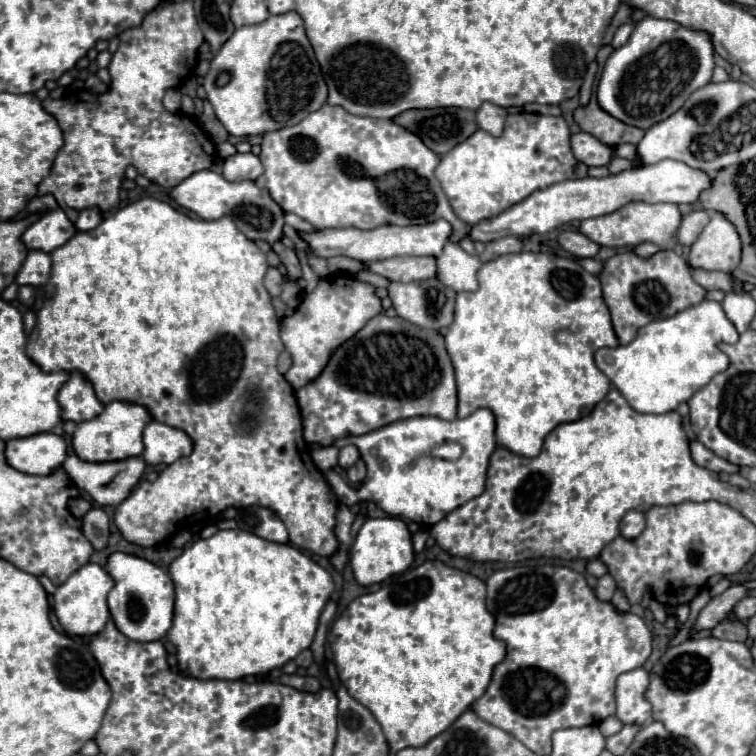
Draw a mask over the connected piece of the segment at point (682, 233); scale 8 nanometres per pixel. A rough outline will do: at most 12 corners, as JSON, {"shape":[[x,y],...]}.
{"shape":[[695,210],[681,220],[677,240],[691,246],[707,226],[709,214]]}

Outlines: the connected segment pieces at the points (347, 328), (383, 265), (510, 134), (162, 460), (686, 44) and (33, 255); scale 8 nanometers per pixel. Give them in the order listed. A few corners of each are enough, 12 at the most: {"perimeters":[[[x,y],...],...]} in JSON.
{"perimeters":[[[323,278],[281,340],[301,388],[327,356],[381,312],[371,284]],[[395,256],[365,264],[395,282],[435,276],[431,256]],[[509,114],[435,170],[469,226],[573,180],[563,116]],[[149,422],[141,458],[173,464],[191,454],[191,438],[177,428]],[[647,16],[607,58],[597,102],[647,130],[713,68],[707,34]],[[29,250],[17,284],[43,286],[51,256]]]}

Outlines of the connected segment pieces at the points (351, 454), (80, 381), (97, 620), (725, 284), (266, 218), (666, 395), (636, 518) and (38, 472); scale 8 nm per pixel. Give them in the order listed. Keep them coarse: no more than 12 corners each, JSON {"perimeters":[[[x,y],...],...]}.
{"perimeters":[[[355,446],[339,450],[339,466],[351,468],[359,460]],[[79,372],[63,384],[61,418],[91,420],[103,412]],[[85,564],[53,594],[71,636],[95,636],[109,622],[111,576]],[[691,270],[695,282],[705,290],[731,292],[729,272]],[[201,170],[169,196],[249,240],[281,238],[283,210],[251,180]],[[703,300],[595,352],[629,406],[665,414],[727,368],[739,338]],[[631,510],[619,526],[621,536],[631,540],[645,530],[645,514]],[[51,432],[9,440],[7,464],[31,476],[57,472],[65,440]]]}

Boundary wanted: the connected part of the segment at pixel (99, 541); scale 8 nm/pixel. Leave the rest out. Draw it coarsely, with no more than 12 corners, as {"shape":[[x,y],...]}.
{"shape":[[93,506],[81,516],[81,530],[95,550],[109,538],[109,516]]}

